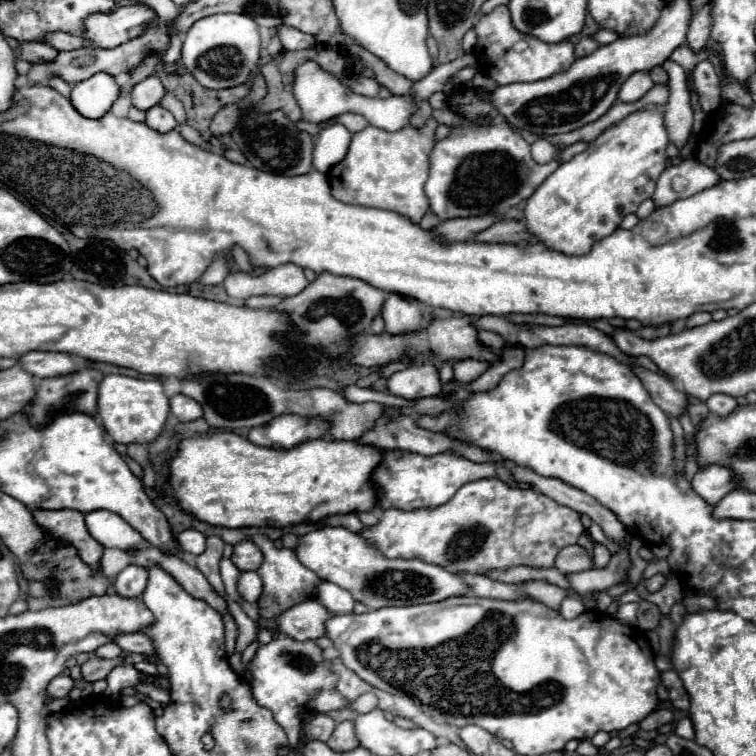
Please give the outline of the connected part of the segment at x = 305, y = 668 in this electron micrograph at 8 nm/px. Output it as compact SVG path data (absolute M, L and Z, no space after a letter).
M286 636L274 638L270 644L260 646L256 658L250 664L252 670L252 692L254 700L274 714L274 720L284 728L288 742L294 746L300 742L300 722L298 710L308 706L308 700L322 690L330 690L336 684L336 674L332 672L332 662L322 656L322 650L314 640L298 642Z

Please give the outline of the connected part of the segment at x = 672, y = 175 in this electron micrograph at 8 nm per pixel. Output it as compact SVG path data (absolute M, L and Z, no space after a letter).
M696 158L682 160L680 164L668 166L656 182L656 192L652 200L656 206L672 204L674 200L694 196L700 190L706 190L720 182L720 176L706 164Z

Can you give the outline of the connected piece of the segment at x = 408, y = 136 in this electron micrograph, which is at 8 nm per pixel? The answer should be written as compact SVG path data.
M434 118L434 126L406 126L398 132L366 126L362 132L356 132L346 158L328 172L332 196L352 206L390 210L418 224L430 208L424 194L424 184L430 172L430 154L436 144L436 128L438 120Z

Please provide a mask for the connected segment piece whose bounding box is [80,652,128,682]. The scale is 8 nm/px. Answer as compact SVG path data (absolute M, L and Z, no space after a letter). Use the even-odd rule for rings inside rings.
M122 652L118 658L114 658L114 660L100 660L100 658L96 658L94 654L90 656L90 658L86 658L84 662L82 662L82 666L80 666L80 672L82 672L82 678L86 680L86 682L96 682L96 680L102 680L102 678L106 678L108 674L110 674L110 670L112 668L116 668L116 666L122 666L122 662L124 662L124 658L126 658L128 654L126 652Z

